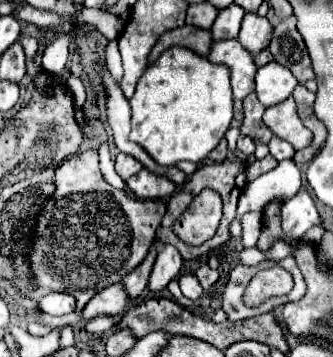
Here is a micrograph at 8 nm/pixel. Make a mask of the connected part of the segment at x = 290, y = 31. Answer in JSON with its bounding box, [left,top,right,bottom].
[270,16,314,82]

